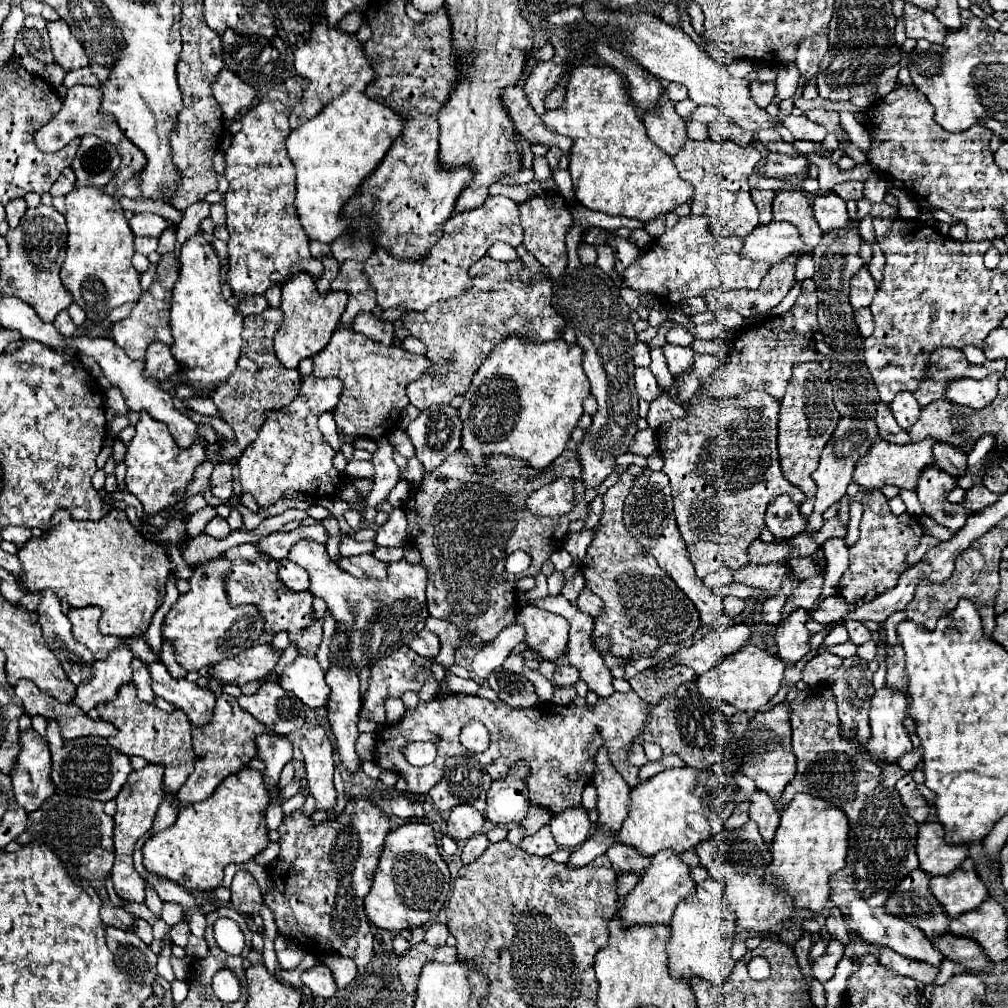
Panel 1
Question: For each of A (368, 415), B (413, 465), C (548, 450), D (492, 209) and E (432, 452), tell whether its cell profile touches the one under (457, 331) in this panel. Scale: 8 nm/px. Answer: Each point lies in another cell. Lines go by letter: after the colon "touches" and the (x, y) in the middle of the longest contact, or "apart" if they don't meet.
A: touches (415, 381)
B: apart
C: touches (501, 341)
D: touches (453, 295)
E: touches (433, 405)

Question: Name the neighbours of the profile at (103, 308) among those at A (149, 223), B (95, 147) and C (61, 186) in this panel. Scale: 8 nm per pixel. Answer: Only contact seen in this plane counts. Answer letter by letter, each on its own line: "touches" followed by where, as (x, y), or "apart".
A: touches (131, 229)
B: touches (90, 185)
C: touches (65, 198)

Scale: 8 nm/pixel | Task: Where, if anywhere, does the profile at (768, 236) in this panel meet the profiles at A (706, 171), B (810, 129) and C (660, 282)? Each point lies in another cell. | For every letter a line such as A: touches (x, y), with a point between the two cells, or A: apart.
A: touches (751, 231)
B: apart
C: touches (751, 259)

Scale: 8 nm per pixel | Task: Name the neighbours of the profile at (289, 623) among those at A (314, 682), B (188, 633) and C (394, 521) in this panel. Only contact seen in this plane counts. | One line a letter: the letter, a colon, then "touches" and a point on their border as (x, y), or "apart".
A: touches (307, 653)
B: touches (240, 604)
C: apart

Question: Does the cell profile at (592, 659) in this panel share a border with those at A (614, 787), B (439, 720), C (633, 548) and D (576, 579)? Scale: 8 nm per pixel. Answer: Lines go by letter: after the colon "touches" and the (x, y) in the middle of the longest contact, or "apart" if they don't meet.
A: apart
B: touches (608, 695)
C: touches (593, 631)
D: touches (568, 601)

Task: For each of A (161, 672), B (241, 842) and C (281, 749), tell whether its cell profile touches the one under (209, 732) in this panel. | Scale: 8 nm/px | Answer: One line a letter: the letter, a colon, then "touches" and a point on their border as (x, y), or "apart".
A: touches (210, 720)
B: touches (217, 787)
C: touches (256, 742)

